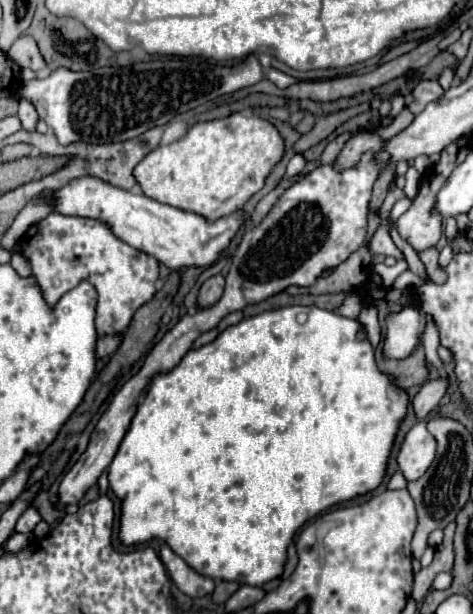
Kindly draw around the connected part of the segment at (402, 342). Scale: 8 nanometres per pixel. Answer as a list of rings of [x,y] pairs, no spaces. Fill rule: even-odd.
[[[407,304],[399,312],[391,312],[385,318],[385,338],[383,338],[383,356],[385,358],[409,358],[423,334],[425,334],[427,314],[417,308],[417,304]]]

